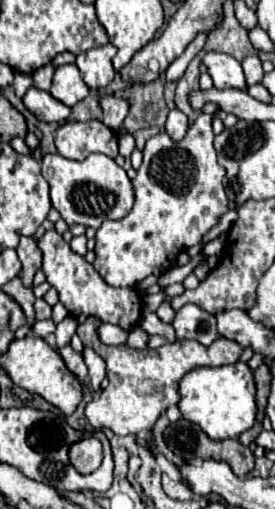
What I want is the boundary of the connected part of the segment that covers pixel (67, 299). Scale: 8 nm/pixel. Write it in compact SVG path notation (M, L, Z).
M48 230L44 238L38 240L38 246L44 254L42 270L46 274L46 280L58 290L60 302L68 308L72 316L96 316L100 322L118 324L124 330L132 330L136 324L140 324L142 318L142 298L138 288L112 288L108 286L100 274L94 270L92 264L84 260L84 256L78 256L70 250L70 244L64 242L64 238L56 230Z

